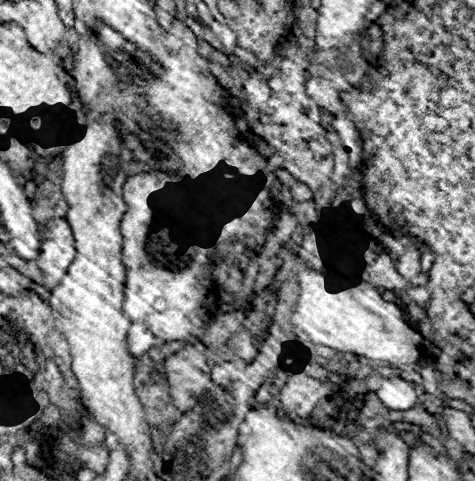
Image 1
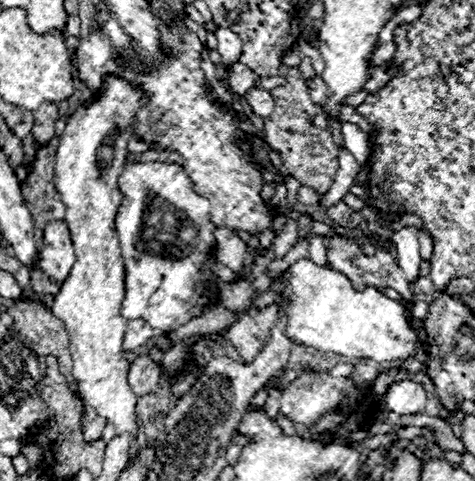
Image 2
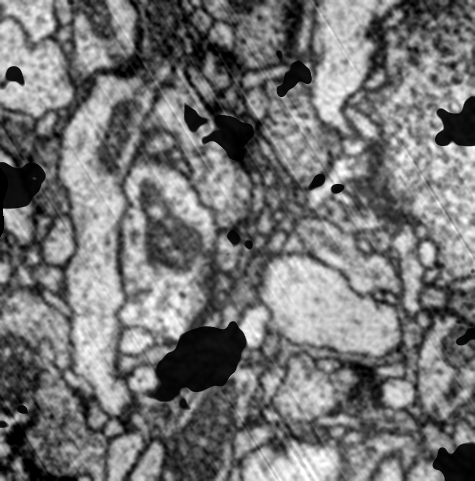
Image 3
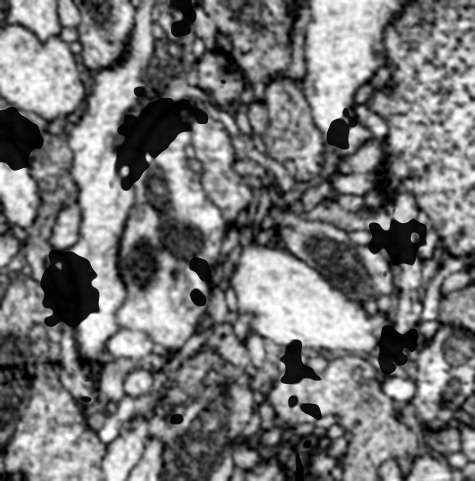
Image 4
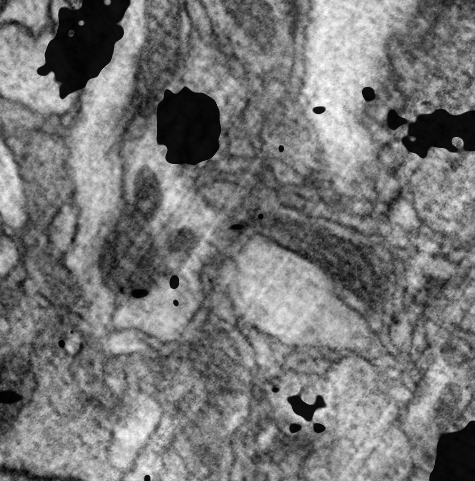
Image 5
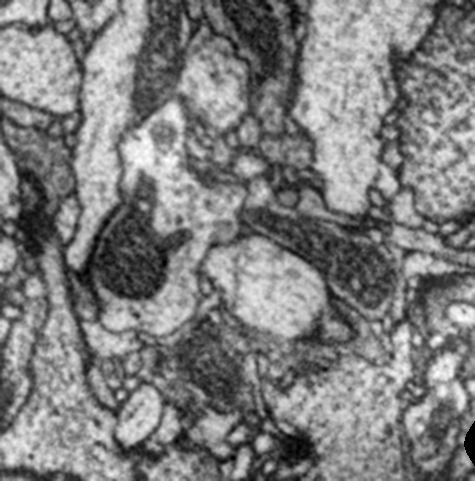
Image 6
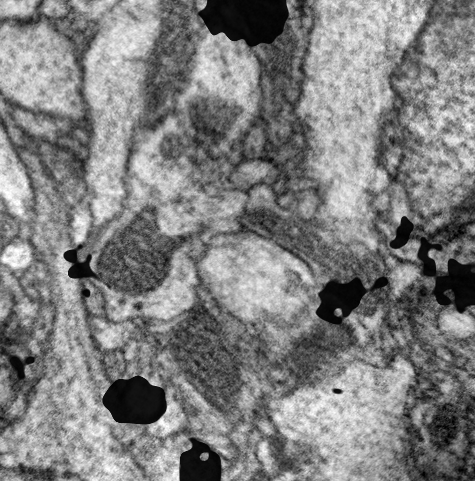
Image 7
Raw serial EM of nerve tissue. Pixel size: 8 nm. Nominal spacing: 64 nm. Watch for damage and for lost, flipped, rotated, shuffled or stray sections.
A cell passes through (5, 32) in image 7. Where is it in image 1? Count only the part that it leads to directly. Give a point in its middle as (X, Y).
(23, 84)

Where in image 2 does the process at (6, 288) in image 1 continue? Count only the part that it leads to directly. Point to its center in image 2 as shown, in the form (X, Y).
(5, 283)

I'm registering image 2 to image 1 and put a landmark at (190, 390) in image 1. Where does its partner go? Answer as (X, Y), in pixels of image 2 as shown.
(185, 382)

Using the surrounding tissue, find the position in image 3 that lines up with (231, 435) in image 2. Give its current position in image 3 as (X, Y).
(236, 437)

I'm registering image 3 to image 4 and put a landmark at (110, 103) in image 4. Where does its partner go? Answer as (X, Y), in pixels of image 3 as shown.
(102, 101)

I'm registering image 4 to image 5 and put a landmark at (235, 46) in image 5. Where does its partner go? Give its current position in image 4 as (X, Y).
(237, 52)

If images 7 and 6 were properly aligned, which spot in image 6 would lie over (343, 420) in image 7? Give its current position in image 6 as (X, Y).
(338, 419)

